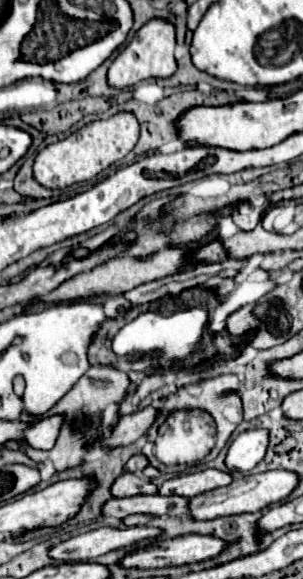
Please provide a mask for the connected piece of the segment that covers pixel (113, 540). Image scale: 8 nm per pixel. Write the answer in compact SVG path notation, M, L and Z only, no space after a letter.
M102 527L78 537L72 537L60 545L50 549L50 557L56 561L72 563L72 561L94 561L100 555L106 555L116 549L132 547L140 541L152 541L162 535L162 529L156 527L128 527L128 529L112 529Z

